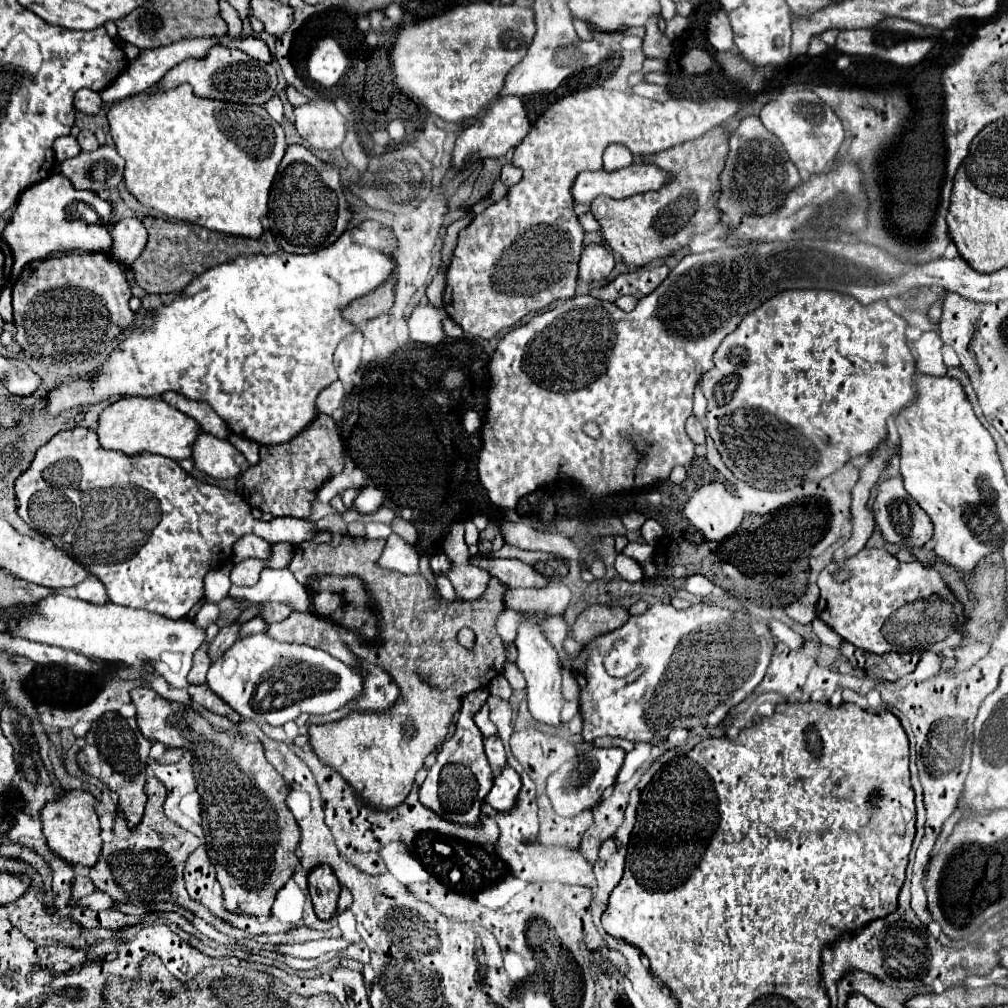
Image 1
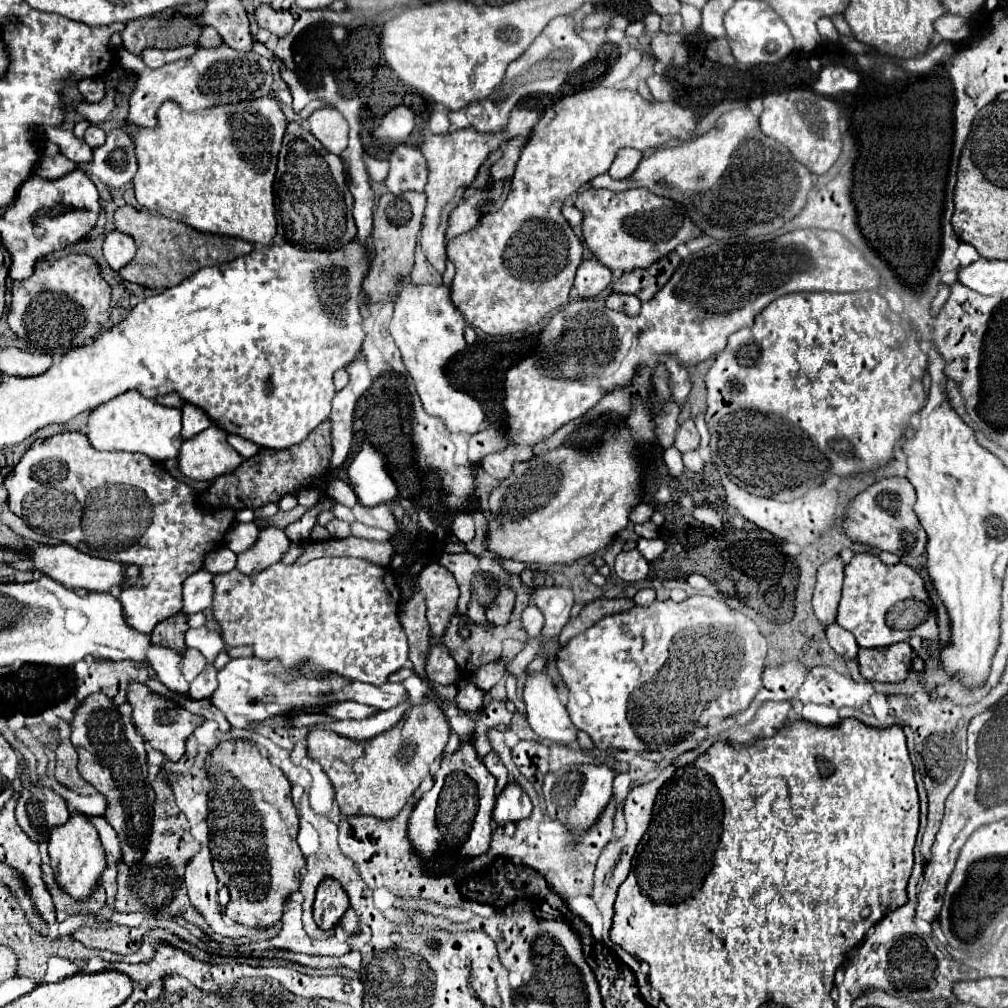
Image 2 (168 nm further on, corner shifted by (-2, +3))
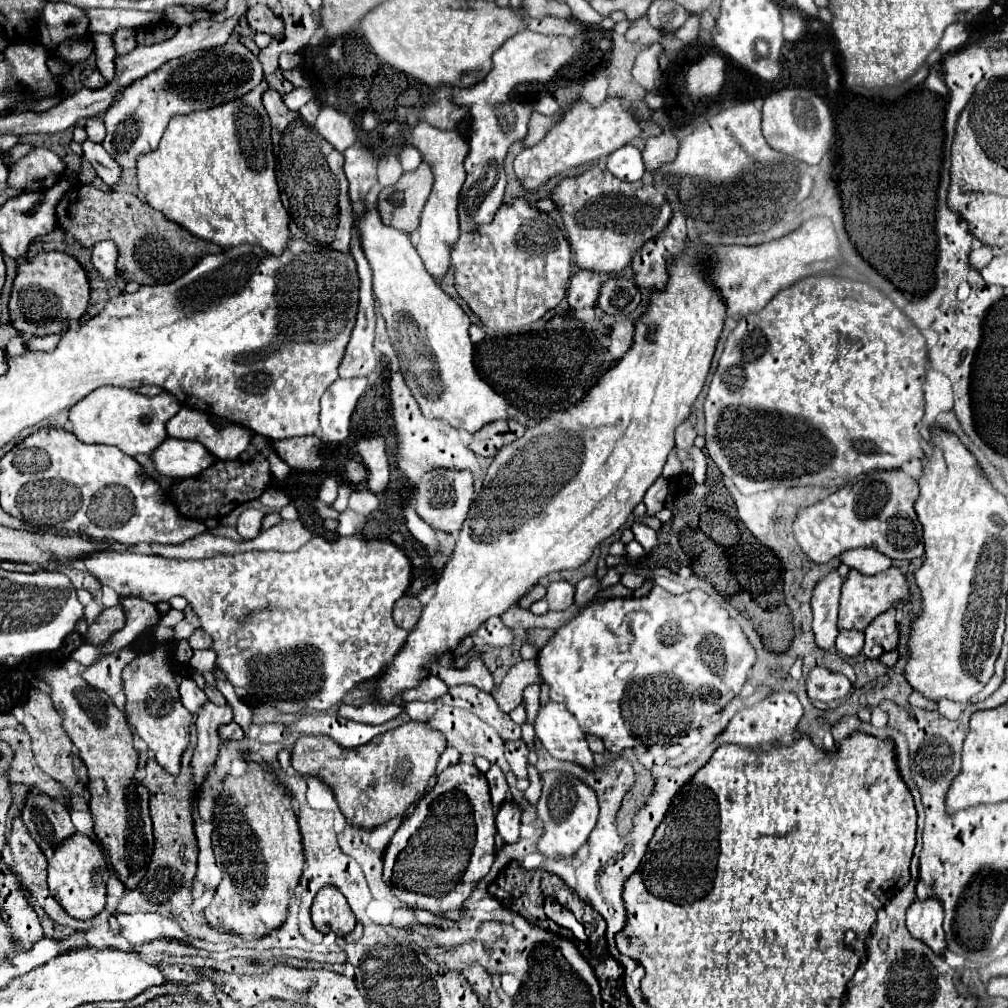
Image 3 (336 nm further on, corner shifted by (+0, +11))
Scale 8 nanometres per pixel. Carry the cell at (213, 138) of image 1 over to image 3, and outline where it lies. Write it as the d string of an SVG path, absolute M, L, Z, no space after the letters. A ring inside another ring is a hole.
M261 82L255 90L237 100L209 110L173 116L159 146L137 158L137 182L145 202L183 228L189 228L193 236L217 242L223 248L255 244L271 254L281 254L291 234L287 230L289 214L281 204L275 178L271 120L263 106L263 92L267 88L267 82Z

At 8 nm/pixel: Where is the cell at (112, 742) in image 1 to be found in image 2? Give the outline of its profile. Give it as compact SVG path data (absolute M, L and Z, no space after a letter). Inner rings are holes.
M93 692L83 698L69 726L71 742L79 754L79 774L107 798L103 816L119 836L123 860L129 866L141 862L147 852L155 800L155 792L147 782L147 756L141 734L135 730L133 720L121 716L117 706L103 692Z

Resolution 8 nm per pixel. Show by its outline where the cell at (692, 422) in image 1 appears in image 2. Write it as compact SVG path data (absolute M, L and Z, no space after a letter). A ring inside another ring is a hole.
M685 420L685 422L679 426L679 430L675 432L675 442L673 442L673 446L675 446L681 454L699 448L699 432L697 432L693 420Z

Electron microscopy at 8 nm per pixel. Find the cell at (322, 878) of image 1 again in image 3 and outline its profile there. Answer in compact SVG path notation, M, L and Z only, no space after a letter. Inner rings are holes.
M323 886L323 890L317 892L311 906L311 918L317 930L323 934L335 932L337 936L351 932L357 922L345 902L345 896L341 896L341 892L333 886Z

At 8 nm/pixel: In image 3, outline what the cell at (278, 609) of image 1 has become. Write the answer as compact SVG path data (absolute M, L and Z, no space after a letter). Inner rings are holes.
M315 536L313 540L309 540L303 548L299 548L297 552L243 552L243 554L235 554L235 556L215 556L209 560L169 560L169 558L161 558L161 556L153 556L153 554L135 554L127 548L111 548L111 550L97 550L91 554L85 554L81 558L83 568L95 576L95 580L101 586L109 586L113 588L117 594L121 596L141 596L151 604L157 602L167 602L173 596L185 596L187 602L193 606L193 610L197 612L199 620L201 620L201 628L205 632L209 632L209 636L213 638L213 650L217 652L217 664L223 668L223 672L227 674L227 678L231 680L231 684L235 688L247 690L249 696L257 698L261 704L271 704L275 708L279 708L281 712L299 712L303 708L309 710L329 710L333 706L337 706L337 702L361 680L369 680L379 676L383 670L387 670L387 666L393 664L395 656L401 652L401 648L407 642L407 630L399 628L393 622L393 604L405 595L405 590L411 582L411 564L407 560L407 556L403 554L403 550L391 542L381 542L381 540L361 540L355 536L339 536L337 540L325 540L323 536Z

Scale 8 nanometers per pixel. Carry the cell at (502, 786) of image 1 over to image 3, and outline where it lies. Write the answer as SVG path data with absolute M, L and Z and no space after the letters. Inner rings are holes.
M505 800L495 816L495 824L497 824L497 832L501 834L503 842L511 844L517 842L519 838L519 824L521 824L521 806L515 800Z

